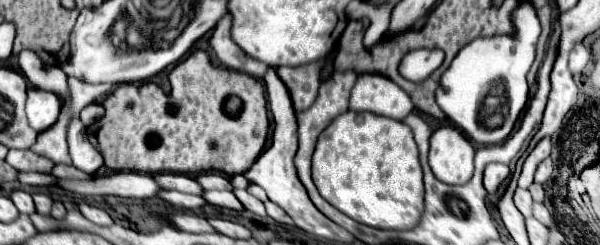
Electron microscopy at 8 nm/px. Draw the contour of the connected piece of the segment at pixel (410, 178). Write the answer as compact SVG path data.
M354 111L334 119L318 137L312 179L330 205L376 229L414 229L424 213L418 147L410 127L396 119Z

